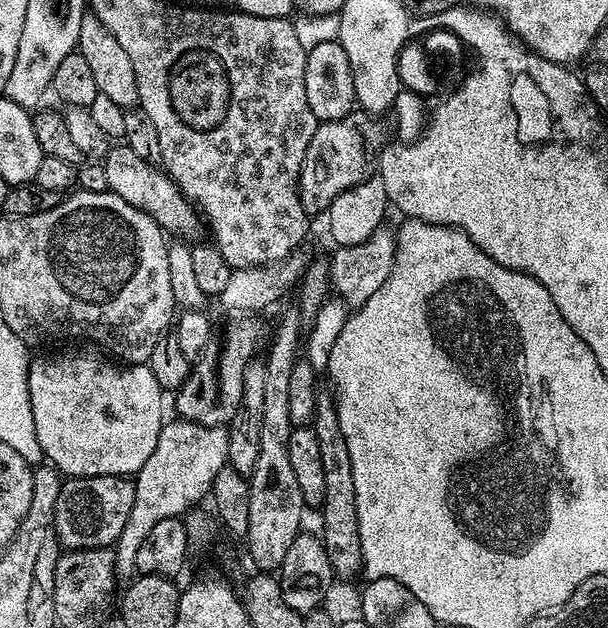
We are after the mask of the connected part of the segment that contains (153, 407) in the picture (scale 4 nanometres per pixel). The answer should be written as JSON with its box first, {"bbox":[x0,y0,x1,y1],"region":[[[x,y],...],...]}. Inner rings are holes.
{"bbox":[28,347,166,477],"region":[[[84,347],[81,353],[56,353],[29,364],[28,390],[38,443],[45,458],[68,477],[135,475],[158,447],[158,435],[166,424],[165,390],[154,379],[151,364],[117,363],[91,351],[96,352]]]}

